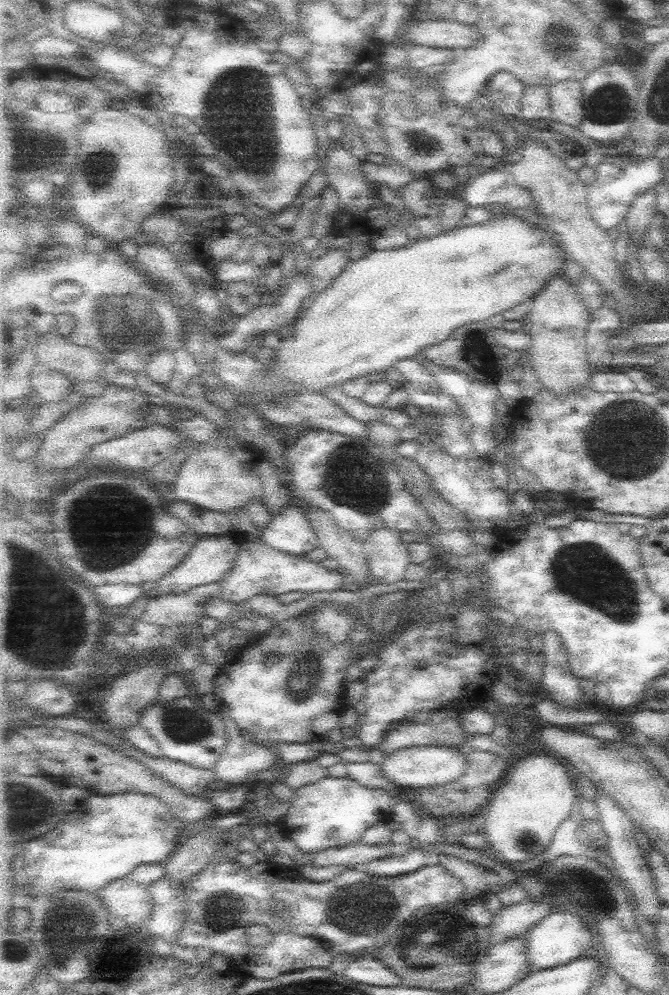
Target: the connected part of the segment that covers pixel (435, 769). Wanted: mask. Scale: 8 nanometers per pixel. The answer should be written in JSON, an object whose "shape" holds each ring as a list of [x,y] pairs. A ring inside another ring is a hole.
{"shape":[[[412,745],[386,755],[379,764],[380,770],[388,780],[404,788],[426,788],[442,786],[464,775],[468,767],[467,754],[462,754],[456,747],[444,745],[418,746]]]}

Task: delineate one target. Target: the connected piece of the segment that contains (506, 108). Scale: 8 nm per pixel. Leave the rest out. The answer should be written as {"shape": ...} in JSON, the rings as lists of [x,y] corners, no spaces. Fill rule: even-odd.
{"shape":[[[507,71],[496,74],[488,82],[491,103],[506,116],[518,116],[520,101],[526,89],[527,86],[520,79]]]}

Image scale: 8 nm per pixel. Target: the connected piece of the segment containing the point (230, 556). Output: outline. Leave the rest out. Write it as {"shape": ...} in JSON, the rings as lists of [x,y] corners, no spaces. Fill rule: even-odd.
{"shape":[[[233,530],[222,536],[202,537],[199,542],[196,542],[196,545],[190,550],[184,561],[176,566],[173,571],[164,575],[152,591],[148,591],[149,598],[158,598],[166,596],[166,594],[184,594],[184,592],[192,590],[192,588],[224,579],[224,576],[231,570],[234,561],[236,561],[236,534],[232,533]]]}

